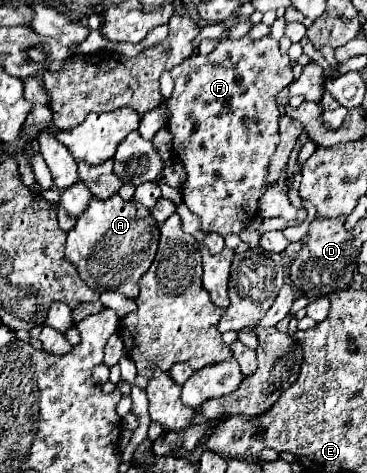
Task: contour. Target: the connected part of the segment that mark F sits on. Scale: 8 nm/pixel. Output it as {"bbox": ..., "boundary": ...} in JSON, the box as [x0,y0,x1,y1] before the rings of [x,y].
{"bbox":[167,36,293,236],"boundary":[[[263,36],[261,40],[251,40],[251,38],[241,38],[241,40],[223,40],[215,46],[213,52],[209,54],[193,54],[189,56],[185,62],[181,62],[179,66],[175,66],[171,70],[171,76],[175,80],[175,88],[173,88],[173,94],[171,98],[167,100],[167,110],[169,110],[169,120],[167,120],[167,130],[173,134],[173,158],[177,158],[183,168],[185,168],[185,182],[181,186],[181,196],[183,196],[183,202],[187,204],[187,208],[197,214],[201,218],[201,232],[217,232],[221,236],[229,236],[229,234],[241,234],[257,216],[257,210],[259,210],[259,198],[263,196],[267,184],[267,174],[269,174],[269,160],[277,148],[277,142],[279,142],[279,118],[281,118],[281,112],[277,110],[275,106],[275,96],[279,90],[283,90],[287,84],[293,82],[293,72],[289,70],[289,56],[287,54],[281,54],[279,52],[279,42],[275,42],[273,38],[269,36]]]}

